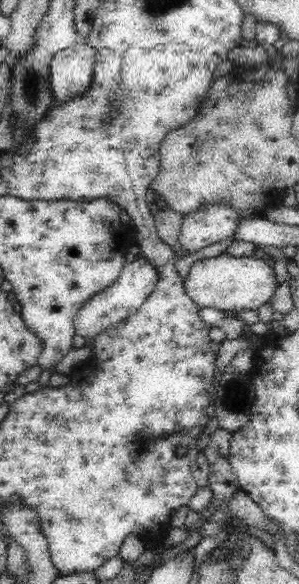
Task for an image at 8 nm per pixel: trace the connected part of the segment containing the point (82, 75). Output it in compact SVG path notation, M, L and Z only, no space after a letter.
M84 40L52 56L47 83L53 103L61 105L84 95L92 83L95 62L96 51Z

